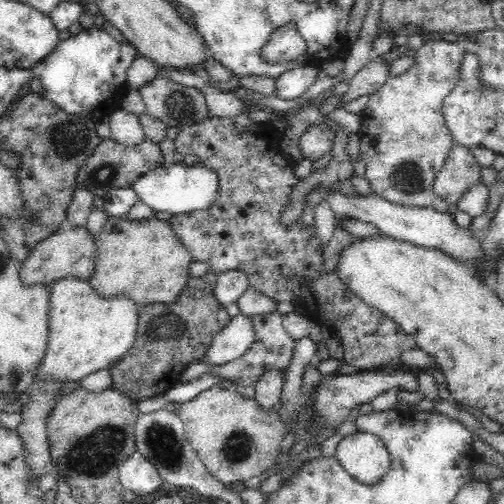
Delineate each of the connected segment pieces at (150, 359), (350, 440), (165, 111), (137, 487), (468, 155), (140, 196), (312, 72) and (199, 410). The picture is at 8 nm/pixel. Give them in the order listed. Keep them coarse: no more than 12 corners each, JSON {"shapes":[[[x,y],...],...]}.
{"shapes":[[[212,270],[140,308],[109,369],[136,402],[179,382],[231,319]],[[375,433],[345,435],[335,455],[344,471],[376,484],[391,467]],[[158,75],[138,91],[146,113],[180,132],[209,117],[197,88]],[[132,453],[119,468],[123,488],[152,494],[163,484],[147,457]],[[454,142],[436,174],[434,193],[456,206],[481,184],[471,149]],[[172,161],[138,178],[137,199],[172,215],[208,209],[217,175]],[[303,64],[275,79],[274,95],[300,97],[316,80],[319,66]],[[218,385],[179,403],[187,443],[224,485],[272,468],[276,409]]]}

